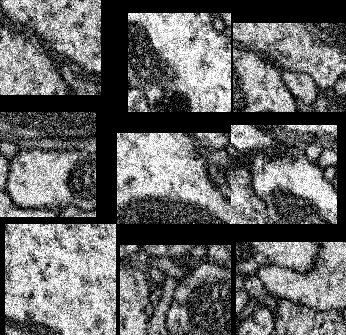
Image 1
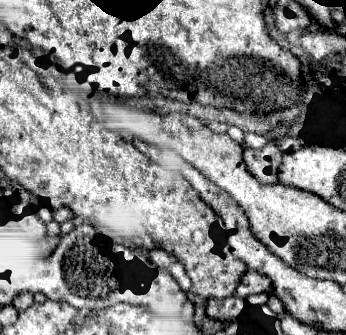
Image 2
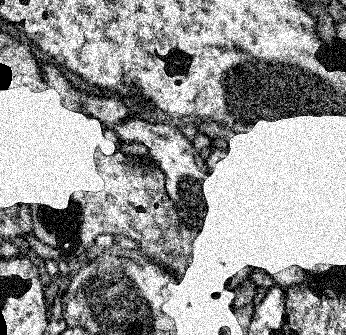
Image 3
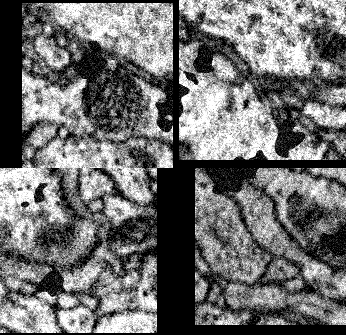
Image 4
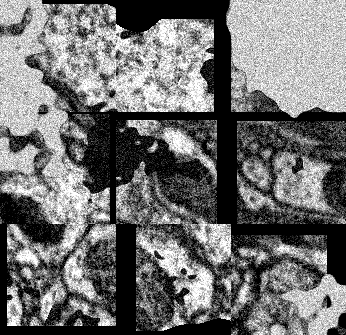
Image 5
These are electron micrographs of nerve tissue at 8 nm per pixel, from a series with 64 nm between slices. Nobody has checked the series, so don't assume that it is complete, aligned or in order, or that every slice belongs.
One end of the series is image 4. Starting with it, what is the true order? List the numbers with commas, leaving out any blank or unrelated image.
4, 2, 1, 3, 5

